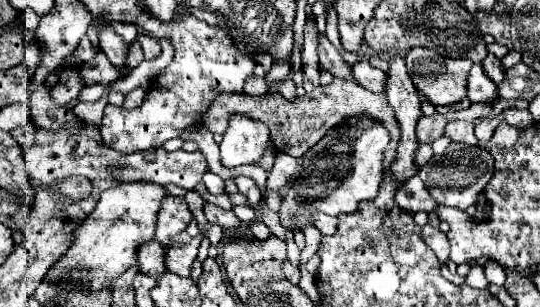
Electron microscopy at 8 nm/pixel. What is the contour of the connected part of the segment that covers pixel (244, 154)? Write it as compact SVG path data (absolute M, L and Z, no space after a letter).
M231 114L221 142L223 166L241 166L259 160L269 146L269 128L243 114Z

